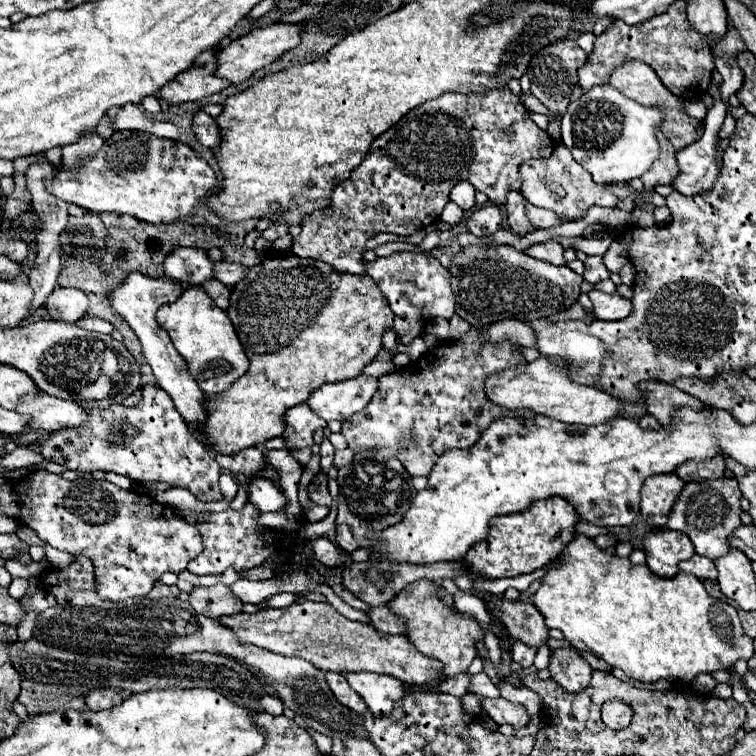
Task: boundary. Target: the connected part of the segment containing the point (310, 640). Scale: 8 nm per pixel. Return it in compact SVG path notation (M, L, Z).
M293 602L287 608L265 608L255 614L223 616L219 622L227 624L239 640L267 648L283 656L297 656L321 670L331 672L377 672L399 678L407 684L439 684L441 664L415 650L407 636L379 636L375 628L363 622L353 622L341 616L329 602Z

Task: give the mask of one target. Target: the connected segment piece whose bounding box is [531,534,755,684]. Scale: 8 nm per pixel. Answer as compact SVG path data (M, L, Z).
M575 534L561 556L549 564L531 600L543 614L545 626L561 630L575 650L599 656L609 666L621 668L629 678L645 684L669 676L691 682L699 674L727 670L739 658L749 660L755 652L753 640L741 628L737 610L723 600L711 598L699 578L689 572L677 572L673 578L659 578L647 564L633 564L629 558L607 554L585 534Z

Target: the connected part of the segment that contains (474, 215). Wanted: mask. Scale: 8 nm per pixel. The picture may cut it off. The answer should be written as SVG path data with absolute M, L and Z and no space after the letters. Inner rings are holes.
M493 204L489 206L481 206L477 210L473 210L469 216L467 216L467 230L479 238L483 236L491 236L495 234L499 228L501 228L501 222L503 222L503 216L501 216L501 210Z

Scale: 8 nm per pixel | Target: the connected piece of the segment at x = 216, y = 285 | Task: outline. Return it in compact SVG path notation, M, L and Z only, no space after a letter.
M207 280L205 284L203 284L203 288L207 290L207 294L213 298L213 302L221 308L221 310L227 310L227 306L229 306L229 290L227 290L227 286L225 284L221 284L219 280Z

